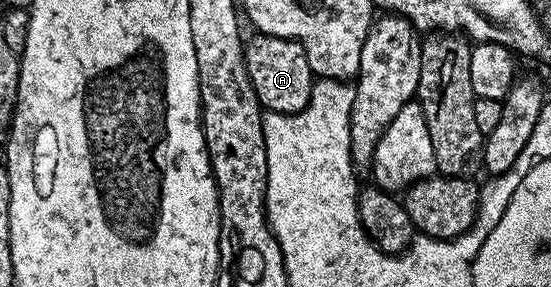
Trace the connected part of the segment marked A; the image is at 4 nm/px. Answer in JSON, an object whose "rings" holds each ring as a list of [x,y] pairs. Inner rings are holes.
{"rings":[[[255,35],[255,40],[245,45],[248,78],[258,95],[258,103],[272,112],[303,112],[310,102],[316,83],[314,71],[302,44],[279,36]]]}

